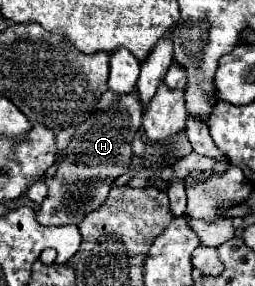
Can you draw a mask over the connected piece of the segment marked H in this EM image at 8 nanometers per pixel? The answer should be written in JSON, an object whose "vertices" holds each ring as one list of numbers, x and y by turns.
{"vertices":[[105,91,99,99,99,109,91,119,77,127,67,127,57,133,57,159,47,169,49,195,37,211,37,219,43,225,77,225,85,215,99,209,115,179,127,173,131,165,131,143,141,127,143,109,137,95,121,97]]}

